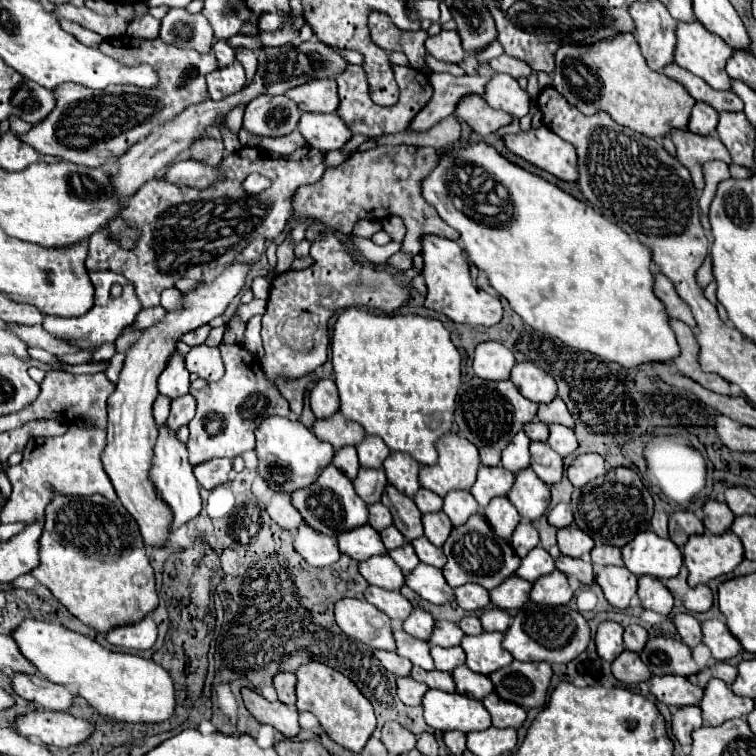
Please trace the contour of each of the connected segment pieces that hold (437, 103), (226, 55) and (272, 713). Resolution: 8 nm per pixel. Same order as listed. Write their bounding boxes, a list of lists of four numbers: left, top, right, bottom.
[[409,74,491,130],[213,40,235,68],[243,688,299,738]]

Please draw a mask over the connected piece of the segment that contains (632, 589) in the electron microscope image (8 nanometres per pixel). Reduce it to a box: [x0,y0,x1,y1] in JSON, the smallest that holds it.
[595,566,637,610]

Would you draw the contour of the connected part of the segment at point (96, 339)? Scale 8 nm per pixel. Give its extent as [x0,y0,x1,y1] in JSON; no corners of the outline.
[43,270,141,348]

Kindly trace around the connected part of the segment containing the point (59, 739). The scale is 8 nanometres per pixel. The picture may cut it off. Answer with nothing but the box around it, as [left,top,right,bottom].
[17,710,95,748]

